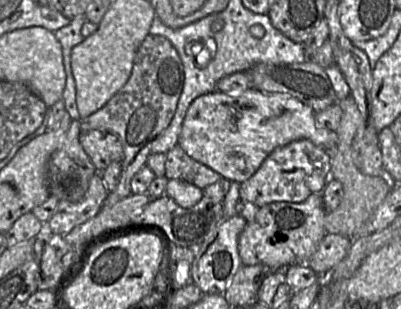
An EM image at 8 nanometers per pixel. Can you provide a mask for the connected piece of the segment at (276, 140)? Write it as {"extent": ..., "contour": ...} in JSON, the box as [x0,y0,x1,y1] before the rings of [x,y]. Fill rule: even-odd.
{"extent":[178,88,336,183],"contour":[[[250,88],[242,93],[215,90],[197,97],[186,112],[178,144],[190,157],[219,173],[222,178],[243,183],[276,148],[301,139],[310,140],[327,151],[333,151],[336,147],[336,133],[318,125],[311,107],[288,94],[268,93]]]}

